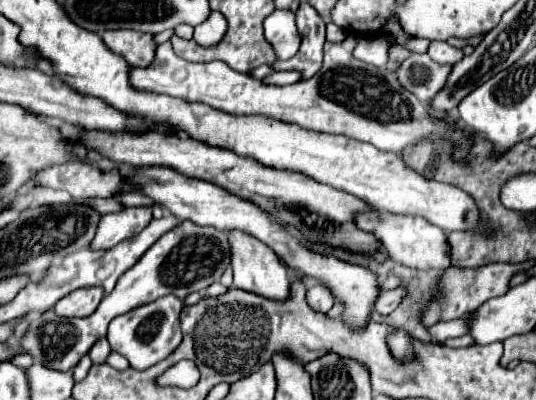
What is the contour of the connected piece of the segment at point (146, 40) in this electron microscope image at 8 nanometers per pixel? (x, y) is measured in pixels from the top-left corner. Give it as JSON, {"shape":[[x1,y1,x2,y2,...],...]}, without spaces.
{"shape":[[105,31,103,41,113,53,123,55,131,67,149,67,153,63,157,49,153,33]]}

